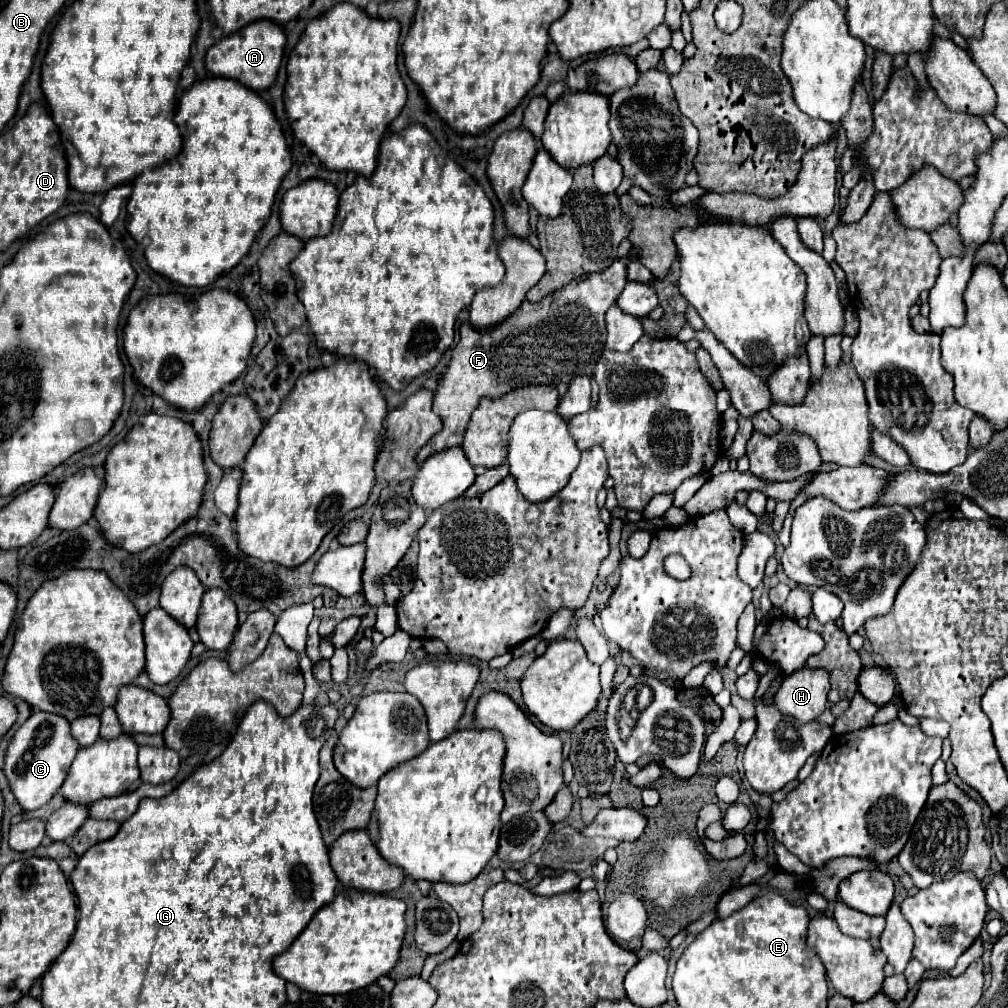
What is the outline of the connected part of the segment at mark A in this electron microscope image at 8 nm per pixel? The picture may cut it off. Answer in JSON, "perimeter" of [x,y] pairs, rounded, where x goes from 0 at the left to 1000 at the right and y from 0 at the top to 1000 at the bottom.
{"perimeter":[[[255,20],[255,22],[249,22],[247,26],[239,28],[235,34],[221,36],[215,44],[211,44],[205,50],[203,65],[213,75],[231,77],[255,91],[261,91],[273,81],[273,77],[277,73],[283,44],[285,44],[285,36],[283,36],[283,30],[279,24],[267,22],[267,20]]]}

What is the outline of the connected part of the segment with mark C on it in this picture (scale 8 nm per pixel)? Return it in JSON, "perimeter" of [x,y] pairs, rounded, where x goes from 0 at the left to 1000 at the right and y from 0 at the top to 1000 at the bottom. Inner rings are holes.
{"perimeter":[[[33,704],[27,716],[15,726],[5,748],[3,766],[17,796],[25,804],[37,804],[47,798],[66,772],[66,764],[78,744],[76,736],[72,736],[72,728],[68,728],[68,720],[70,718],[64,716],[64,712],[57,712],[57,708],[41,708],[41,704]]]}

